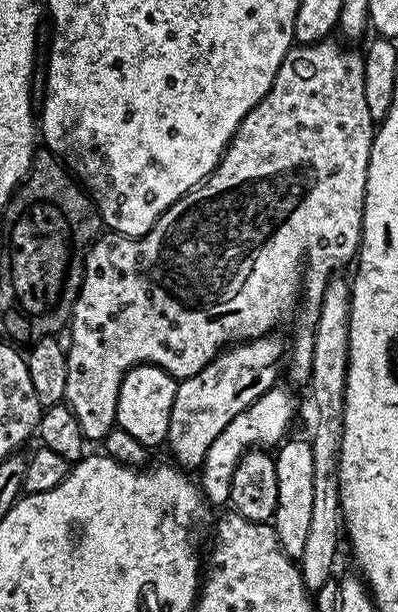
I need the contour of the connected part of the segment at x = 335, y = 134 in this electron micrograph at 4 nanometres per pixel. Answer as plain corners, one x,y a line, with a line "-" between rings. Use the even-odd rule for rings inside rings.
334,38
317,40
314,44
295,43
286,51
284,62
280,62
280,70
276,70
276,78
272,86
248,110
246,117
240,122
236,134
226,147
222,159
218,161
212,175
207,176
197,188
184,194
148,230
146,236
120,236
102,234
90,246
86,254
86,274
82,278
82,289
74,303
74,313
70,315
68,327
72,330
72,350
66,352
68,358
68,386
65,403
74,412
85,439
102,442
107,434
116,427
118,415
118,395
120,386
128,374
138,364
154,364
164,370
177,381
192,378
194,374
208,366
222,349
235,342
250,341
266,333
273,333
277,324
289,314
298,300
298,291
302,288
302,309
298,312
298,321
294,324
294,341
288,344
288,362
290,358
291,385
309,385
312,374
312,354
314,328
317,326
321,299
324,298
325,287
329,280
346,263
353,261
362,247
362,223
364,222
364,198
368,186
368,162
376,131
376,121
368,114
368,102
364,95
364,55
361,51
353,52
353,47
345,43
337,44

